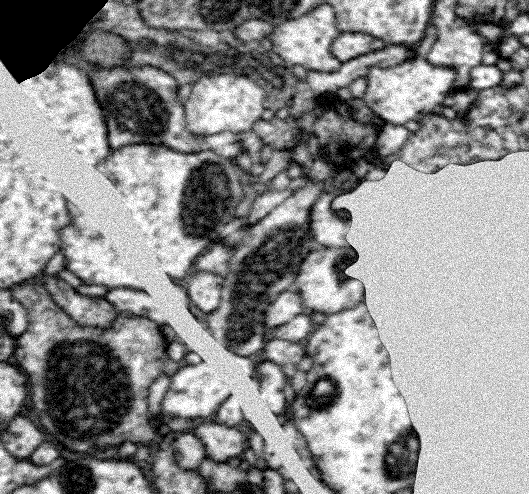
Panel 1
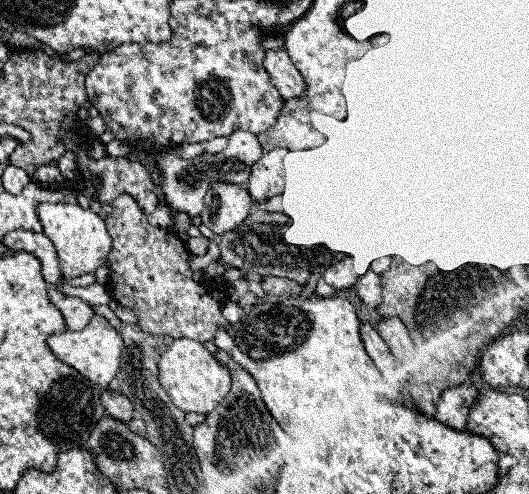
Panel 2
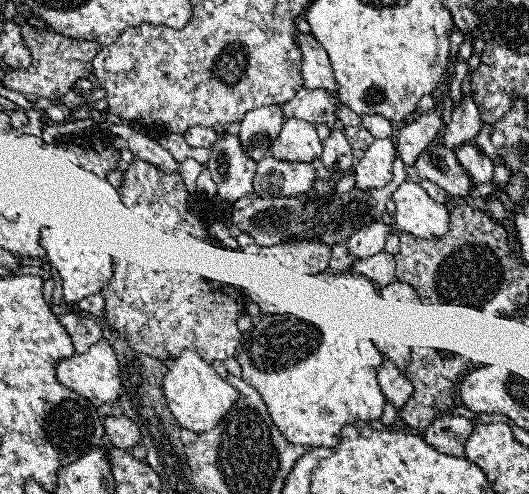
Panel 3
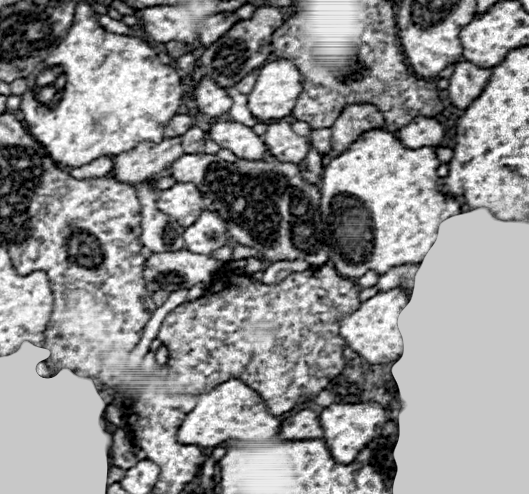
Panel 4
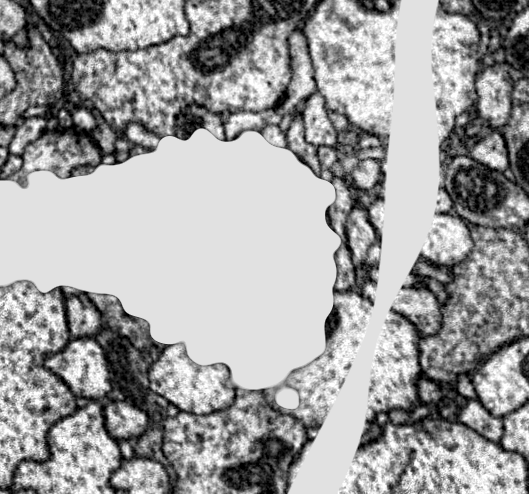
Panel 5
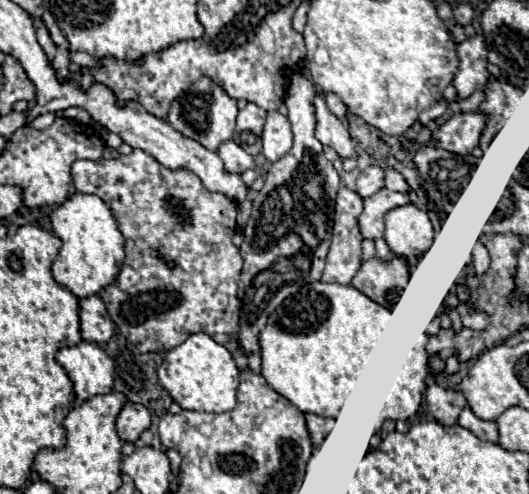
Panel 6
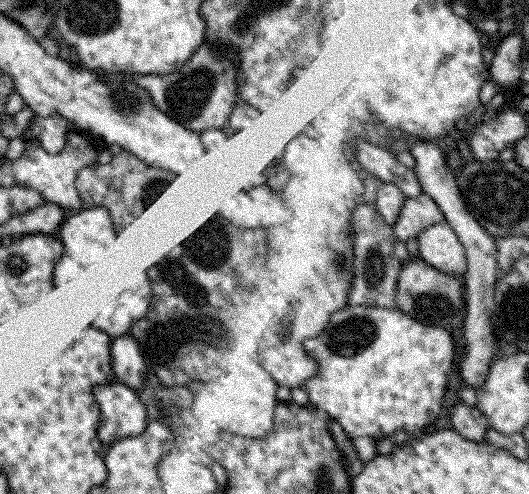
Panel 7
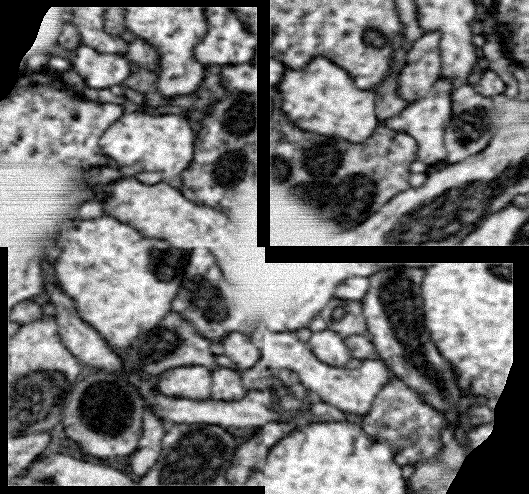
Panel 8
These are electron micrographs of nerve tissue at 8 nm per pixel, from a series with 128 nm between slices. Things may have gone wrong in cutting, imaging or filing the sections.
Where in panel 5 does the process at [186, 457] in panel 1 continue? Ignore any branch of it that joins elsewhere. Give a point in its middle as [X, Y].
[492, 152]

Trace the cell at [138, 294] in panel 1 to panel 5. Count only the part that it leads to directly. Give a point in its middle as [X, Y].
[429, 391]

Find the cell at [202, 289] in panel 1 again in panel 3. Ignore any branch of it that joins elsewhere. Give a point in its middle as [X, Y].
[369, 241]

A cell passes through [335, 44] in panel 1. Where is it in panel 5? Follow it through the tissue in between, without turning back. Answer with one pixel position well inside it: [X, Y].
[84, 319]

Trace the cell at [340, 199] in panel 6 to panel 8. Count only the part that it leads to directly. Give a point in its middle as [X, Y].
[214, 307]

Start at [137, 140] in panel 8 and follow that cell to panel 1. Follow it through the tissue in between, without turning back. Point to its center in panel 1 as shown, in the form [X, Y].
[233, 103]

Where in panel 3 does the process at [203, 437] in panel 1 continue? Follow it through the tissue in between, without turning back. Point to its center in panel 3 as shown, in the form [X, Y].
[466, 123]

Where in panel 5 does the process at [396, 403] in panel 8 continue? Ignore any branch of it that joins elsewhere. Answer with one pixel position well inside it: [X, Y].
[236, 58]

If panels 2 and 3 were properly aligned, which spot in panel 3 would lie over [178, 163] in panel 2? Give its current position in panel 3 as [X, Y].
[189, 145]

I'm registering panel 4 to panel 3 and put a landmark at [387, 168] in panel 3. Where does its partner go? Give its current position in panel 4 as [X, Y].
[224, 121]

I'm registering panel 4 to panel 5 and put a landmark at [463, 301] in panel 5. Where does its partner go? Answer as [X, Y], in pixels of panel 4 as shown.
[347, 79]

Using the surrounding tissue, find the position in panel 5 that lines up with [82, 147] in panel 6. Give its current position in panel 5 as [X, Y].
[80, 153]

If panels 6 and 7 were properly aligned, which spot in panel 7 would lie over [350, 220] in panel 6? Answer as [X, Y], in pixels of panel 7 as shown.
[378, 231]

